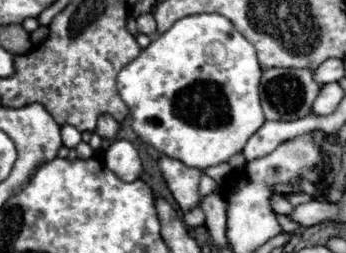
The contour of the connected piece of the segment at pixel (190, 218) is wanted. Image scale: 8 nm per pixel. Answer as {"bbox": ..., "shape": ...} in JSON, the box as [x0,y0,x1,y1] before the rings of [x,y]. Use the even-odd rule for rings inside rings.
{"bbox":[183,206,205,228],"shape":[[[195,206],[193,210],[183,212],[183,222],[185,222],[187,226],[191,226],[191,228],[199,228],[199,226],[205,222],[205,218],[203,218],[203,210],[201,210],[199,206]]]}

